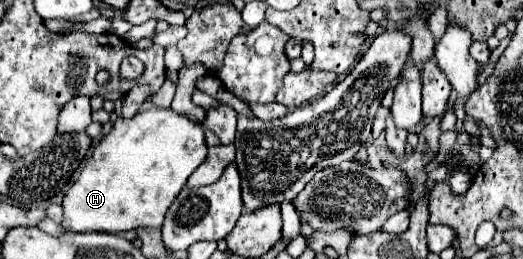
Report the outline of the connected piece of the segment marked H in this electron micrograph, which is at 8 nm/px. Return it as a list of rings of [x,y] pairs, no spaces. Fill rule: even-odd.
[[[173,108],[141,110],[133,118],[117,118],[113,130],[95,146],[79,178],[63,198],[63,228],[67,232],[127,232],[139,226],[161,228],[167,208],[173,204],[187,178],[205,162],[209,152],[201,122],[189,120]]]

